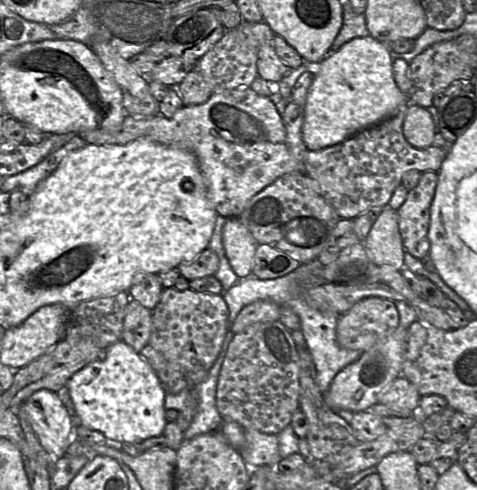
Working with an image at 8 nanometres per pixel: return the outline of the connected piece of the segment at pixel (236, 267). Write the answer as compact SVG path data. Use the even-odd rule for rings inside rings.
M238 217L228 218L224 224L222 243L234 273L240 278L249 276L258 243Z

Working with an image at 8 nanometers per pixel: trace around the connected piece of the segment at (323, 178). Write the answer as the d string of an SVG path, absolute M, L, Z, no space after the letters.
M404 104L393 116L361 130L340 144L317 151L306 151L303 162L304 174L318 184L321 195L336 210L340 219L354 219L374 207L388 206L393 191L401 184L402 176L407 171L417 170L421 173L426 171L439 171L447 156L443 149L434 145L417 149L411 146L405 139L403 134L403 121L407 108L407 105Z

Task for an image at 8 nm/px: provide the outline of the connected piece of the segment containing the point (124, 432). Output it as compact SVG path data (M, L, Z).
M118 341L99 359L77 371L65 385L75 407L78 423L121 443L141 443L163 434L165 389L152 367L129 345Z

